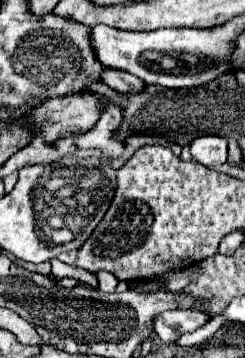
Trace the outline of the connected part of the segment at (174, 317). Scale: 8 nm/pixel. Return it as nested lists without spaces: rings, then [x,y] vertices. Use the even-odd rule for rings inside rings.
[[[167,310],[153,318],[153,330],[163,342],[175,342],[181,334],[197,330],[207,320],[209,316],[199,310]]]

